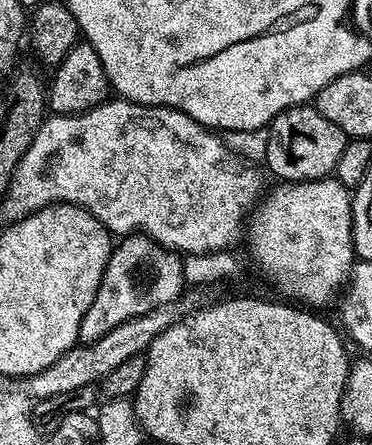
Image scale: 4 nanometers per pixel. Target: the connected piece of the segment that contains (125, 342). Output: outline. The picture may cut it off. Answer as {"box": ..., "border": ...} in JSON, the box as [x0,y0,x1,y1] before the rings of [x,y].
{"box":[26,305,177,400],"border":[[[169,305],[159,307],[142,317],[134,317],[106,333],[98,341],[93,343],[80,343],[68,350],[65,355],[58,357],[54,365],[42,369],[37,375],[29,375],[26,379],[26,390],[33,400],[41,400],[56,397],[58,394],[68,393],[74,389],[82,389],[83,386],[99,384],[103,379],[118,369],[122,361],[126,361],[132,355],[144,355],[148,346],[157,339],[172,323],[177,322],[177,308]]]}

